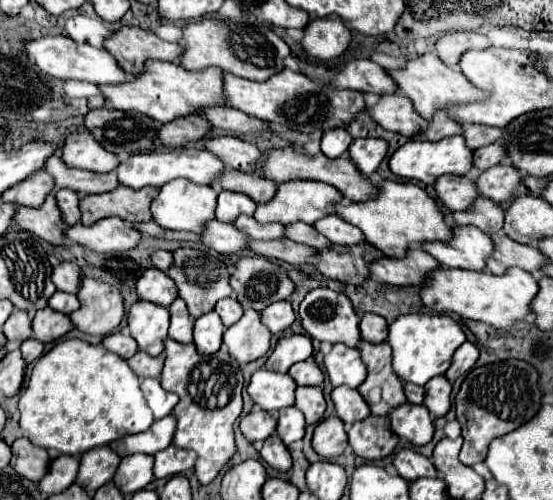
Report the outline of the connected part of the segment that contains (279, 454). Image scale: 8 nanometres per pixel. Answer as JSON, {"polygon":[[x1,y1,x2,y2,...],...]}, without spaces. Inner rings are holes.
{"polygon":[[272,434,270,438,266,438,262,450,260,450,260,456,274,468,274,470,280,470,280,472,288,472,292,468,292,458,290,458,290,452,288,448,284,446,284,442]]}

